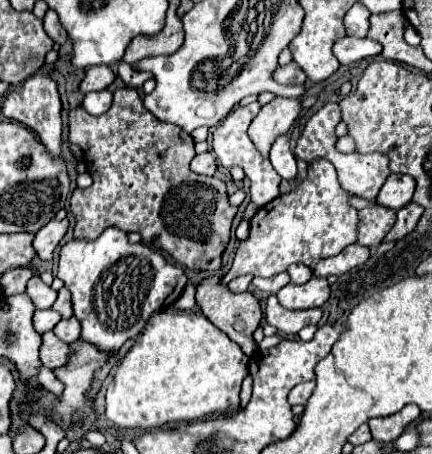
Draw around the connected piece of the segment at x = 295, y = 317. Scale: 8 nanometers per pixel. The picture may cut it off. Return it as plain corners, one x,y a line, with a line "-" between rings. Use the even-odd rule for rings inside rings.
271,294
267,298
267,308
265,308
265,320
267,324
275,326
279,332
295,336
301,328
309,324
317,324
321,320
321,310
319,308
309,308
309,310
287,310
277,302
277,296

